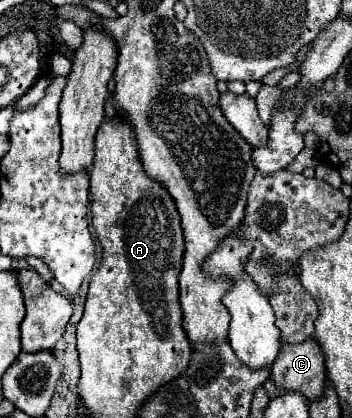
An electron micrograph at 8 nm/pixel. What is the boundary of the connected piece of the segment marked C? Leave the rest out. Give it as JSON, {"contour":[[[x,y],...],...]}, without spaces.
{"contour":[[[315,338],[299,344],[285,344],[271,370],[273,380],[285,392],[301,392],[307,400],[319,400],[327,384],[325,354]]]}

